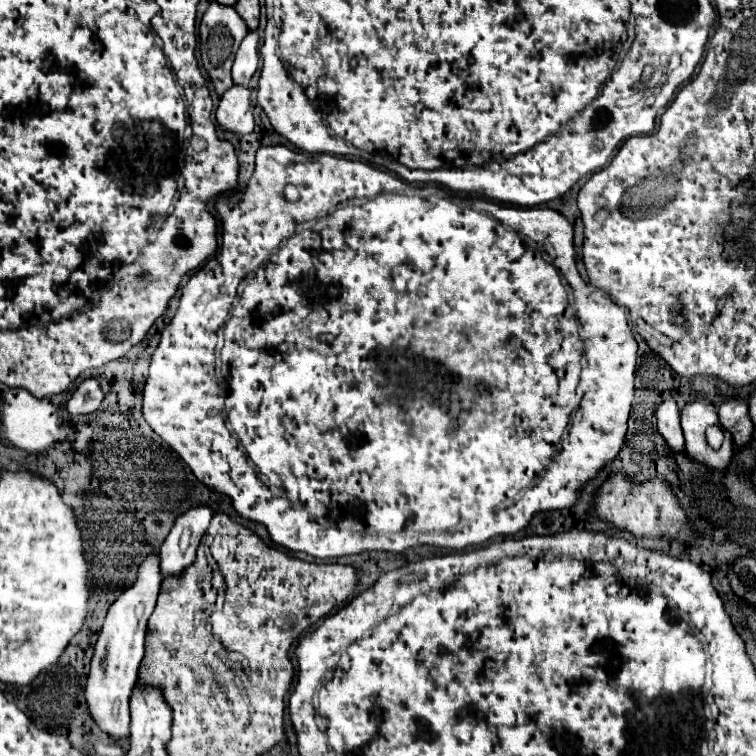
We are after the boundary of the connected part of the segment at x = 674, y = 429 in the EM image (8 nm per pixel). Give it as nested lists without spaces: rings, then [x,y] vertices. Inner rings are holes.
[[[666,398],[658,412],[658,432],[664,436],[666,444],[674,450],[674,452],[684,452],[684,436],[682,436],[682,428],[680,428],[680,412],[678,406],[674,402],[674,398]]]

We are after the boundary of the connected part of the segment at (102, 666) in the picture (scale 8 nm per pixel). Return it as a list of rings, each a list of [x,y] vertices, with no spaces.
[[[156,554],[146,556],[138,570],[138,580],[134,586],[120,592],[116,602],[110,606],[100,638],[94,646],[94,656],[90,664],[90,676],[86,684],[86,704],[96,720],[96,724],[108,732],[112,738],[130,736],[130,708],[128,698],[132,686],[138,678],[138,666],[144,658],[144,634],[148,618],[154,612],[156,598],[160,592],[160,560]]]

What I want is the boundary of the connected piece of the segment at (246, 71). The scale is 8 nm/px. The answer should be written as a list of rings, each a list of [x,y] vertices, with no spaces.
[[[248,32],[236,52],[236,60],[232,66],[234,84],[248,86],[256,68],[258,68],[258,32]]]

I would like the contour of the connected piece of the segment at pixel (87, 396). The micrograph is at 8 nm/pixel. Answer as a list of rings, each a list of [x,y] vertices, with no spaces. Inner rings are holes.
[[[96,378],[84,380],[68,400],[68,412],[70,414],[92,414],[98,410],[100,402],[104,400],[104,392],[100,388],[100,382]]]

